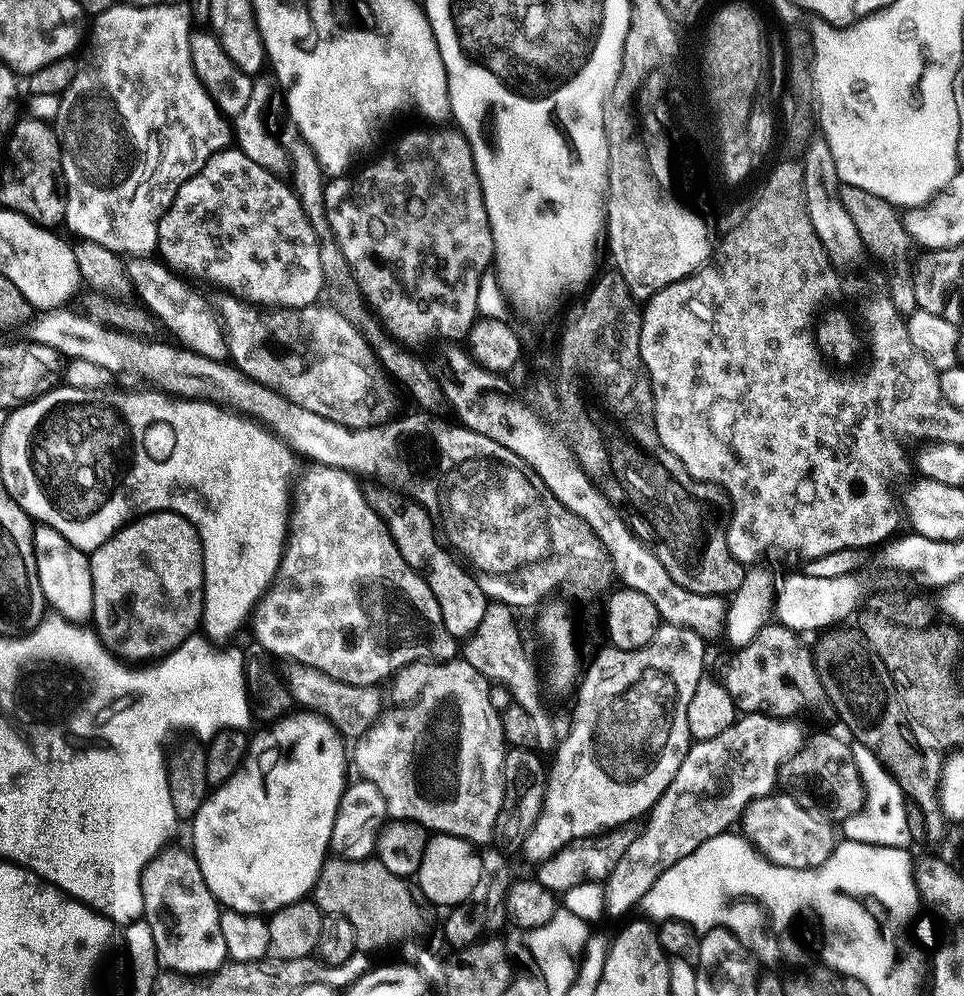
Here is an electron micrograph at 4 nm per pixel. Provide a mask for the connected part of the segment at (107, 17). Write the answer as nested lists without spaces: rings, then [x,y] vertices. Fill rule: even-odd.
[[[166,2],[162,6],[146,6],[134,8],[131,3],[113,3],[110,10],[102,10],[91,21],[90,31],[86,36],[86,47],[83,49],[84,57],[79,57],[74,82],[60,97],[60,109],[54,117],[54,127],[60,138],[60,157],[64,171],[63,185],[66,189],[66,210],[64,211],[64,224],[66,228],[80,240],[98,242],[98,246],[106,246],[106,250],[116,252],[122,258],[148,258],[148,255],[157,251],[158,222],[169,206],[174,202],[181,186],[190,179],[202,166],[206,166],[208,159],[215,152],[221,152],[229,147],[234,140],[234,132],[223,112],[216,107],[208,91],[202,86],[198,74],[194,74],[194,66],[190,62],[190,8],[187,3],[172,4]]]

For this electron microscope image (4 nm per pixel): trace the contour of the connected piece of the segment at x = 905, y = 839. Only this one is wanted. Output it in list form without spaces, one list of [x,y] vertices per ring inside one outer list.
[[[851,743],[851,754],[854,755],[855,766],[862,778],[864,802],[863,808],[841,823],[841,835],[850,841],[865,842],[867,845],[890,846],[891,848],[908,848],[912,843],[910,826],[906,823],[905,806],[907,796],[898,786],[897,780],[886,770],[873,751],[866,749],[861,743]]]

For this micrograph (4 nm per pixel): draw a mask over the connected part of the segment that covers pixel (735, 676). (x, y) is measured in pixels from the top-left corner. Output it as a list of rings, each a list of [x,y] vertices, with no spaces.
[[[769,622],[758,630],[757,636],[748,645],[732,652],[732,661],[724,668],[722,683],[741,713],[762,712],[765,716],[777,718],[800,718],[803,712],[820,712],[829,707],[828,695],[816,669],[813,649],[809,645],[807,648],[800,640],[803,639],[786,625]]]

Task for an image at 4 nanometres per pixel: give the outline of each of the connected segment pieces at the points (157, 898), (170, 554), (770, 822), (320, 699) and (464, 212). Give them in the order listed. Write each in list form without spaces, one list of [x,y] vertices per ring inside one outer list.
[[[187,847],[161,848],[142,870],[140,885],[144,903],[142,918],[154,930],[156,962],[161,969],[201,977],[214,973],[228,960],[226,942],[222,942],[221,905],[210,894],[196,856]]]
[[[149,512],[120,528],[88,557],[94,590],[91,623],[105,648],[125,662],[156,662],[169,656],[190,636],[197,635],[204,618],[204,555],[194,526],[176,512]]]
[[[787,794],[763,796],[754,802],[750,802],[750,806],[746,806],[742,817],[742,825],[743,824],[743,836],[746,837],[762,855],[766,857],[771,864],[786,866],[787,868],[816,868],[822,862],[826,862],[826,858],[830,858],[833,848],[835,848],[838,843],[837,833],[832,833],[833,825],[829,823],[827,819],[821,818],[815,812],[809,812],[808,809],[803,808],[794,797]]]
[[[292,662],[288,666],[286,679],[293,701],[301,709],[313,710],[327,717],[345,741],[355,742],[363,738],[372,723],[380,716],[382,692],[379,692],[379,687],[371,684],[347,684],[338,678],[330,678],[330,674],[306,664]]]
[[[448,126],[433,127],[436,128],[433,132],[408,132],[397,142],[392,156],[384,156],[381,160],[366,165],[357,176],[345,174],[329,179],[324,185],[324,205],[326,206],[326,218],[330,222],[330,230],[333,231],[337,245],[345,256],[349,270],[352,271],[368,308],[394,341],[398,342],[401,336],[408,336],[408,328],[412,328],[412,346],[422,346],[435,332],[444,340],[454,340],[450,342],[460,342],[467,337],[470,326],[478,318],[480,283],[494,260],[492,227],[490,218],[486,214],[484,191],[476,173],[472,147],[463,132],[453,130],[451,127],[449,127],[450,129],[444,127]]]

